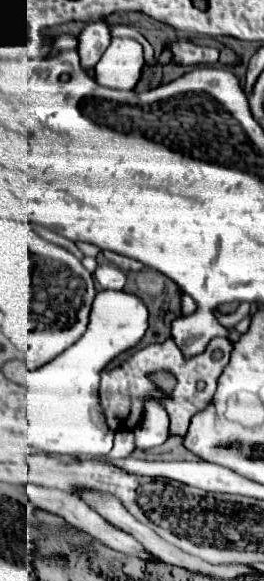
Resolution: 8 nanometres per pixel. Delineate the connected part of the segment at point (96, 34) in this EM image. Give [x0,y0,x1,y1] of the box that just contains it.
[77,21,109,69]

